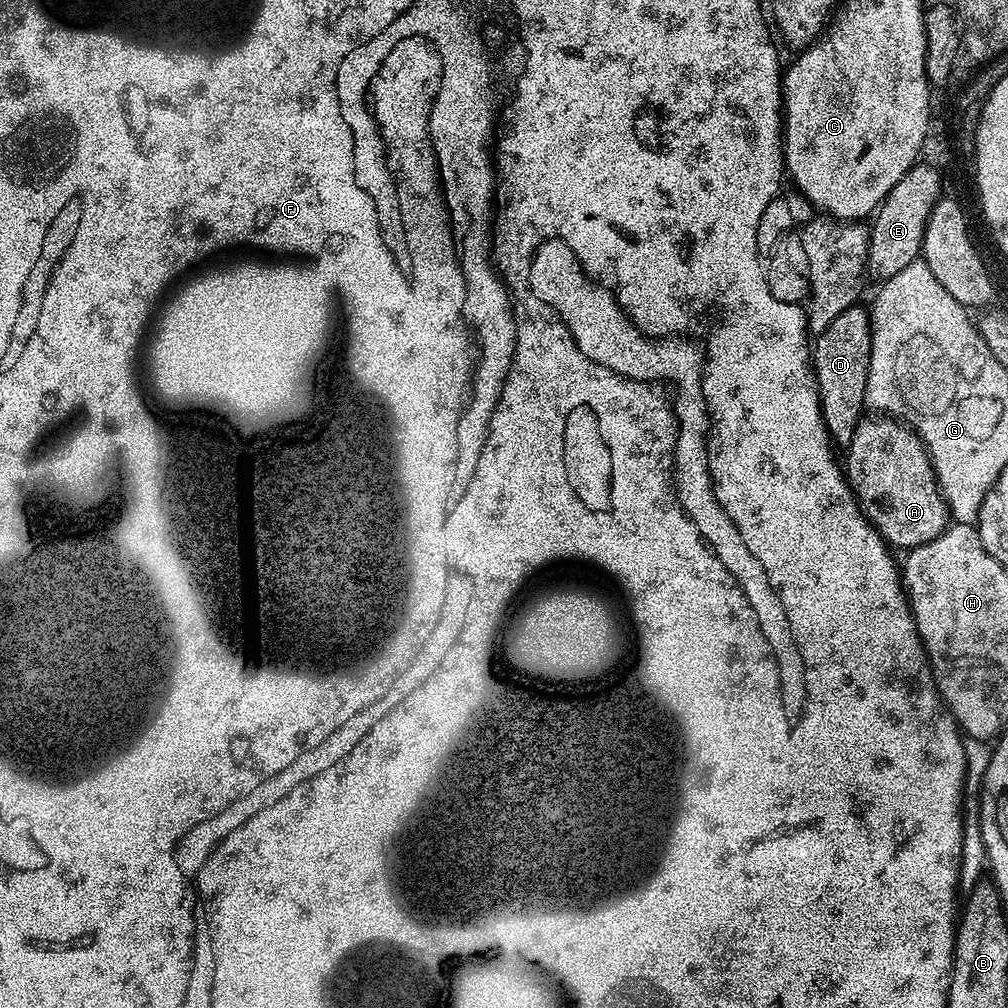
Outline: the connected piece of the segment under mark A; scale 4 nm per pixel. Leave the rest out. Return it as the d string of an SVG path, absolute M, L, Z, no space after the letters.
M868 414L860 420L853 432L853 438L846 447L846 475L848 485L856 495L864 517L871 522L876 533L893 549L911 550L938 538L950 523L948 503L940 492L940 484L936 481L936 471L932 469L932 459L917 432L913 432L907 424L883 414Z

